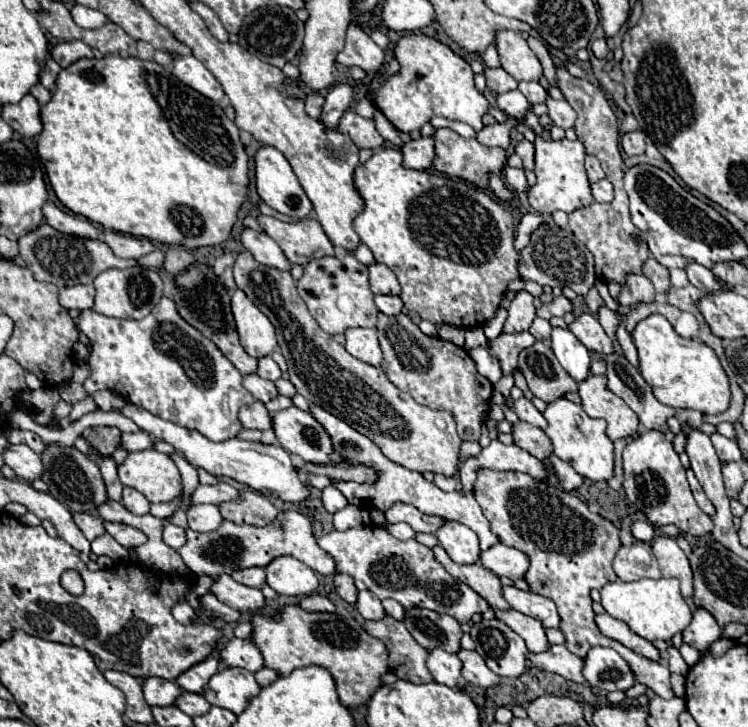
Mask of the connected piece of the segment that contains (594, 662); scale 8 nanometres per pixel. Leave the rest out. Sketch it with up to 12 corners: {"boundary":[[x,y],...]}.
{"boundary":[[614,648],[584,658],[584,678],[604,692],[628,690],[636,676]]}

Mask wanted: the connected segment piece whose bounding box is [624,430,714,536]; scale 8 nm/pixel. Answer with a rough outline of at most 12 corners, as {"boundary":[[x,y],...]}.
{"boundary":[[658,430],[624,448],[624,492],[652,526],[714,524]]}

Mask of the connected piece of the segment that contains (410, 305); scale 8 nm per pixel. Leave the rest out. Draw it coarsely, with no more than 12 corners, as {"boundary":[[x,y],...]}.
{"boundary":[[358,166],[354,228],[434,324],[520,280],[514,216],[466,180]]}

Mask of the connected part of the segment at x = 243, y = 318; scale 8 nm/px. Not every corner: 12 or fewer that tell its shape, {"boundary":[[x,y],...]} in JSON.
{"boundary":[[232,294],[240,344],[250,356],[278,346],[272,322],[246,298]]}

